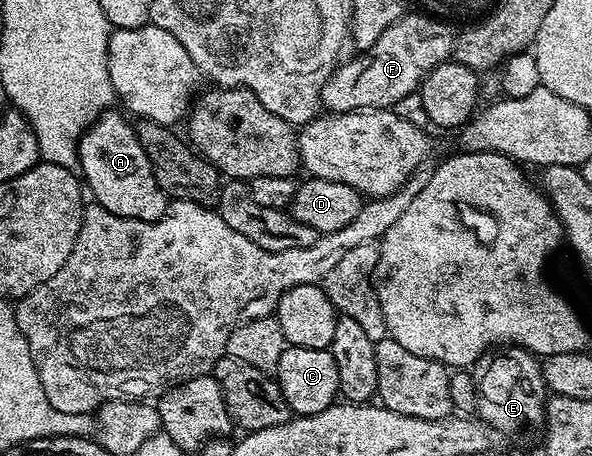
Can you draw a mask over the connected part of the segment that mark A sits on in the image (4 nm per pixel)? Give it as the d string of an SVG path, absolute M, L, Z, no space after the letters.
M110 108L85 129L77 145L79 174L88 193L89 190L93 193L92 201L107 208L107 212L115 212L115 216L127 216L131 220L158 222L165 215L170 199L166 198L163 188L159 188L155 172L151 172L151 160L147 160L147 152L143 152L143 144L139 144L134 123L129 123L128 120L130 121L120 109Z

